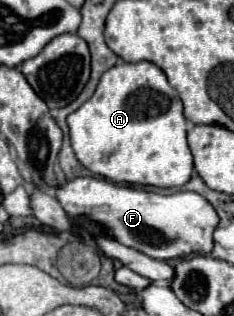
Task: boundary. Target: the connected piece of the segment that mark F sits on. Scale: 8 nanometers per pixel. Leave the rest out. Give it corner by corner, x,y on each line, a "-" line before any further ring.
77,177
63,179
55,197
67,215
87,215
89,219
105,225
105,229
123,245
137,249
153,259
177,259
189,253
209,255
213,249
213,231
217,227
217,213
205,197
197,193
159,195
151,191
137,191
119,187
105,179

